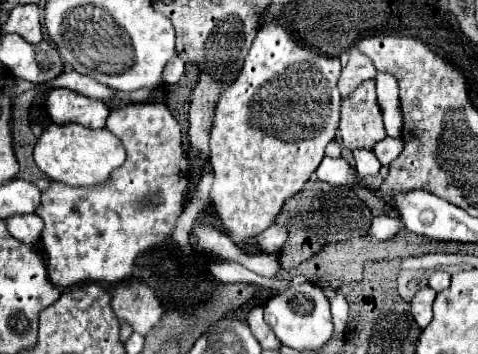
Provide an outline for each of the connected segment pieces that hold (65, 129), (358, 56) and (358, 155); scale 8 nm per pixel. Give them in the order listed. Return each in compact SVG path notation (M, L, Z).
M51 122L35 144L35 164L51 180L67 186L95 186L109 180L111 172L125 162L125 148L121 140L107 128L89 130L79 124Z
M351 48L349 52L349 62L347 66L343 68L341 76L339 76L339 92L343 98L351 96L351 92L355 92L355 88L369 80L369 78L375 78L377 70L375 66L371 64L371 60L367 60L367 56L363 56L357 48Z
M355 150L353 156L355 156L355 170L361 178L375 176L379 173L381 164L371 150Z

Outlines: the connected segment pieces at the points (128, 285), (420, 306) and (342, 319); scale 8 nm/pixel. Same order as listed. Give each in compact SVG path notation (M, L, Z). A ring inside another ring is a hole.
M127 280L113 288L113 312L123 322L129 322L135 332L147 334L163 316L163 306L143 282Z
M421 288L411 300L411 314L419 328L425 328L431 322L431 308L435 302L435 292L431 288Z
M325 288L325 296L331 302L331 314L333 314L333 324L335 324L335 334L343 336L347 328L347 300L341 296L339 290Z

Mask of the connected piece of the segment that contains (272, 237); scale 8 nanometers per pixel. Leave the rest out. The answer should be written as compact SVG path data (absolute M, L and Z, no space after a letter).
M269 226L265 232L261 232L257 236L257 244L261 252L269 252L269 254L277 254L281 250L281 246L287 240L287 230L283 226Z

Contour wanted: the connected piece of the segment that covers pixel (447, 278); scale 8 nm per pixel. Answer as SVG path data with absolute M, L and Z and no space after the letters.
M435 272L435 274L429 278L429 286L431 286L435 292L441 292L441 290L449 288L449 282L451 282L451 274L447 274L447 272Z

